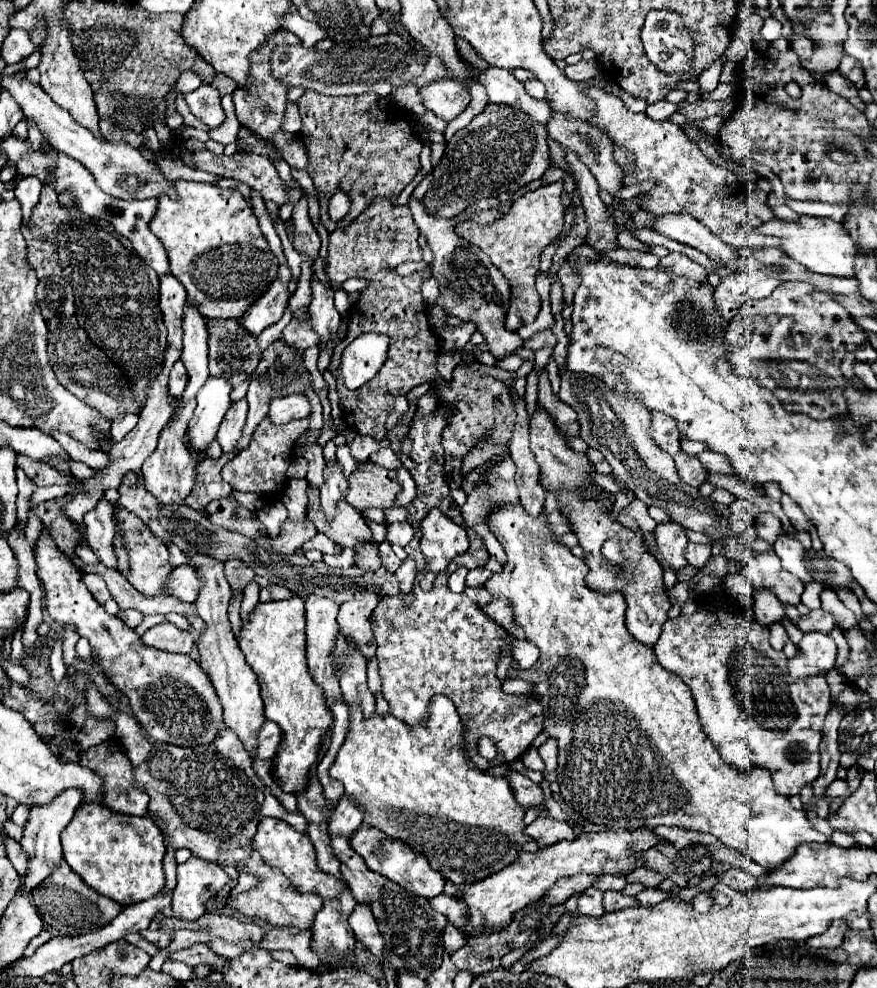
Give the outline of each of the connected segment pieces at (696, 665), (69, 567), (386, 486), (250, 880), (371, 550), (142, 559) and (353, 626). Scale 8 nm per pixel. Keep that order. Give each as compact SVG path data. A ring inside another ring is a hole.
M721 595L717 599L707 597L705 609L699 609L693 617L689 617L697 623L697 631L689 631L689 635L685 637L691 655L657 655L657 659L665 669L679 675L691 687L703 731L721 753L721 759L739 771L765 767L771 773L775 791L785 797L793 797L801 791L801 787L813 783L819 777L821 727L831 705L831 693L825 677L811 677L805 681L793 679L787 671L785 653L769 647L769 631L765 627L753 623L749 629L719 629L719 613L737 609L739 605L735 605L735 601L727 595ZM705 647L713 647L713 655L703 655L707 653Z
M41 533L37 551L37 575L47 591L45 603L49 615L65 625L73 623L81 637L87 637L93 649L93 657L101 665L105 677L129 697L133 715L149 737L181 747L209 745L223 729L223 707L213 689L209 675L199 667L191 655L165 653L141 645L139 635L127 627L119 617L105 613L103 605L89 597L81 581L81 573L75 569L65 553L57 553L49 541L49 533Z
M361 461L359 467L349 475L345 489L345 499L357 511L375 507L375 509L391 509L401 485L397 481L397 473L393 469L385 469L371 461Z
M239 871L239 883L237 887L231 891L231 897L235 897L237 893L243 893L243 891L249 891L253 885L257 885L257 877L255 875L249 875L247 871Z
M369 541L369 543L357 545L357 547L355 547L355 557L357 557L355 567L359 567L361 571L371 571L371 573L375 573L375 571L381 567L379 543L377 543L377 541Z
M115 505L115 523L117 523L117 535L123 537L123 545L129 553L129 577L127 581L141 593L145 593L145 597L153 597L153 595L165 595L165 577L169 577L171 573L171 565L169 565L169 551L165 547L165 543L161 543L161 539L157 539L151 529L147 529L147 525L135 515L129 513L127 509Z
M365 589L353 601L339 605L337 621L341 631L351 639L353 645L357 645L357 649L367 659L375 657L375 639L369 625L369 617L379 601L381 597L373 589Z

